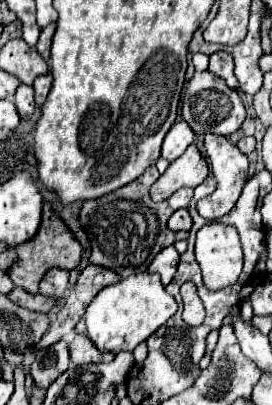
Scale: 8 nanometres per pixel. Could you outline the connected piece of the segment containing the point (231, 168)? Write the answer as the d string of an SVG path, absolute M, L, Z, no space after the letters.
M207 135L205 137L205 153L207 153L207 161L211 163L211 171L217 179L217 189L201 199L197 203L197 209L199 209L199 215L209 219L209 221L215 221L219 217L223 217L227 211L231 211L231 207L235 205L235 201L239 199L241 191L243 191L243 185L247 183L249 179L249 161L247 161L247 155L243 155L227 137L219 137L219 135Z

